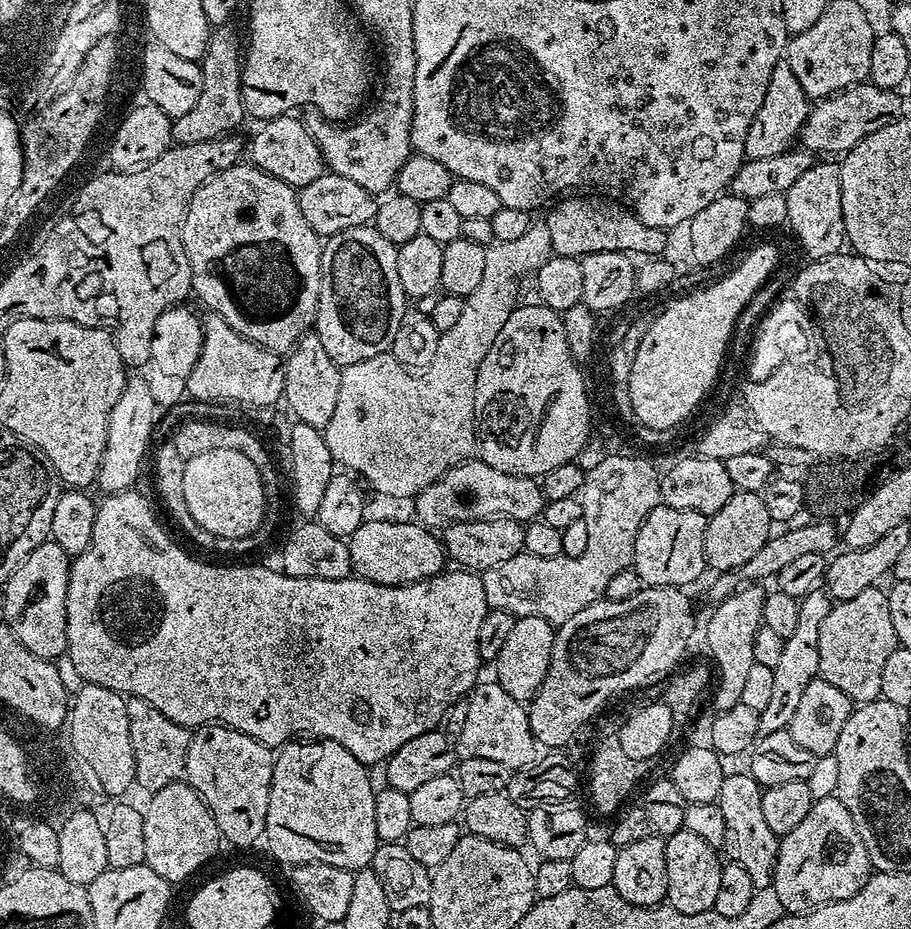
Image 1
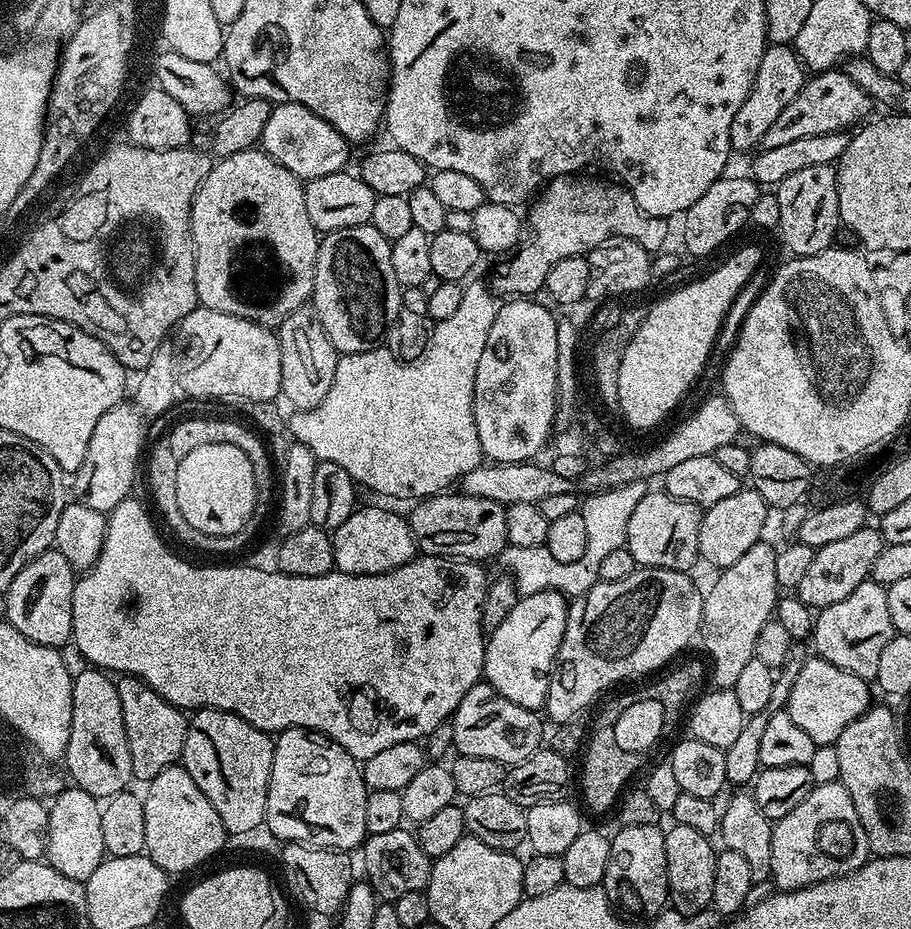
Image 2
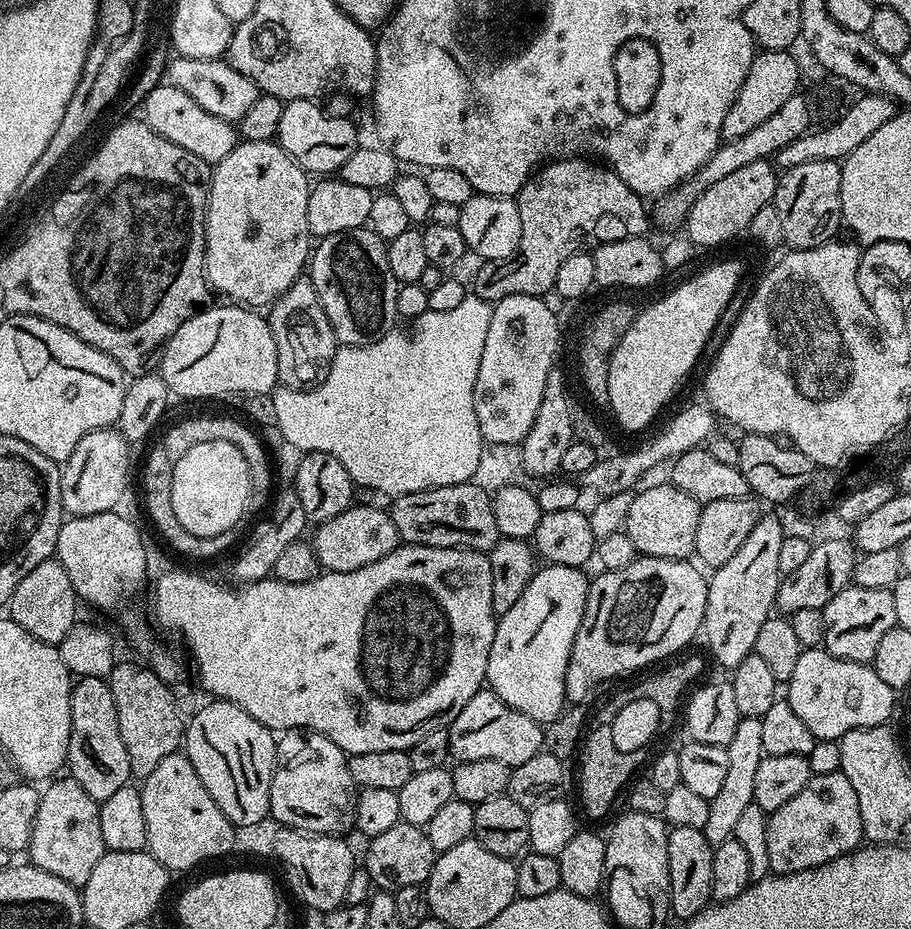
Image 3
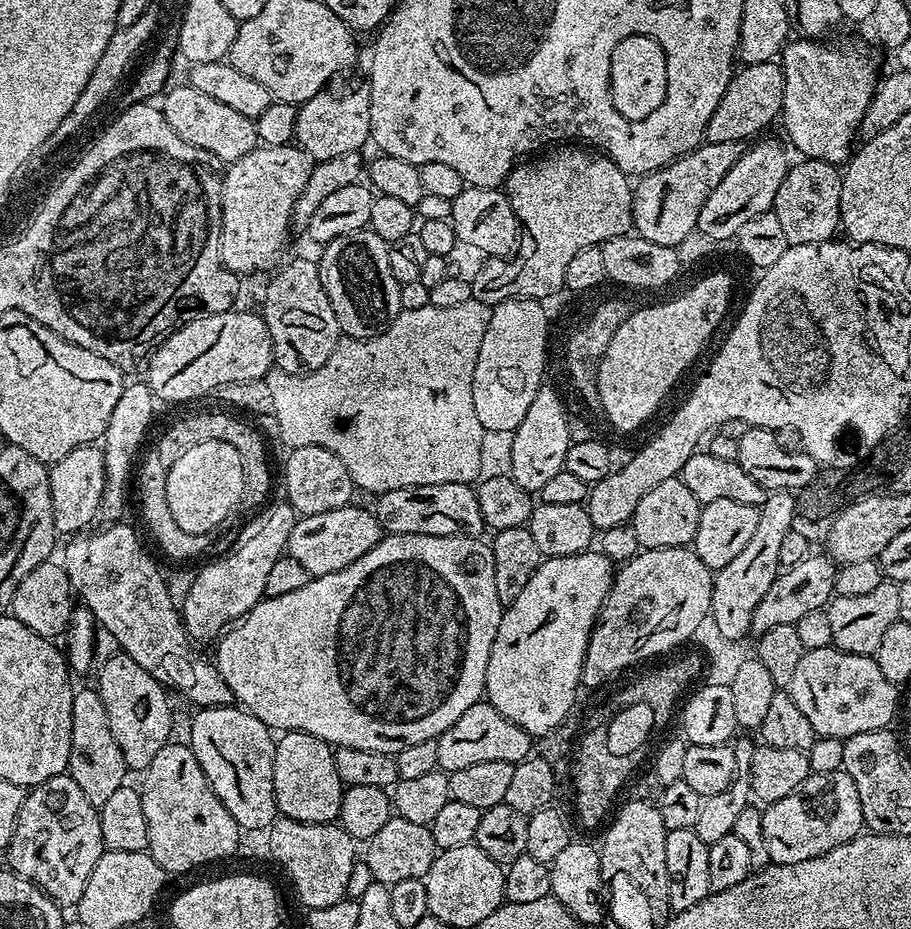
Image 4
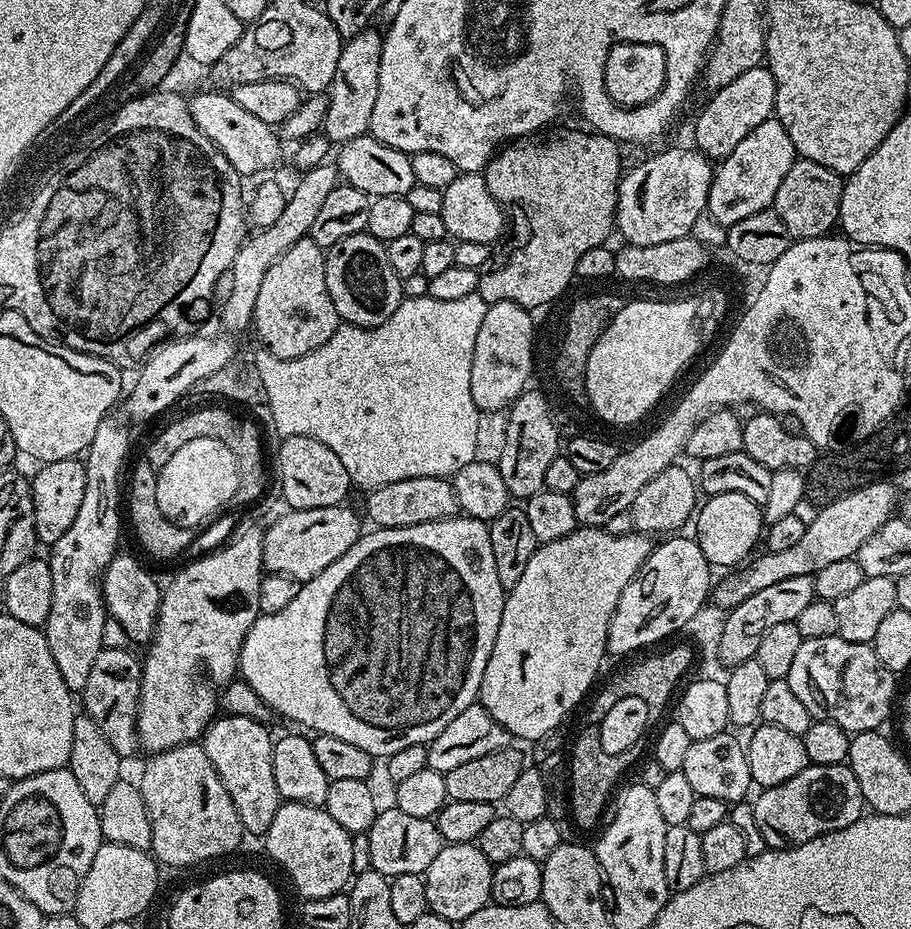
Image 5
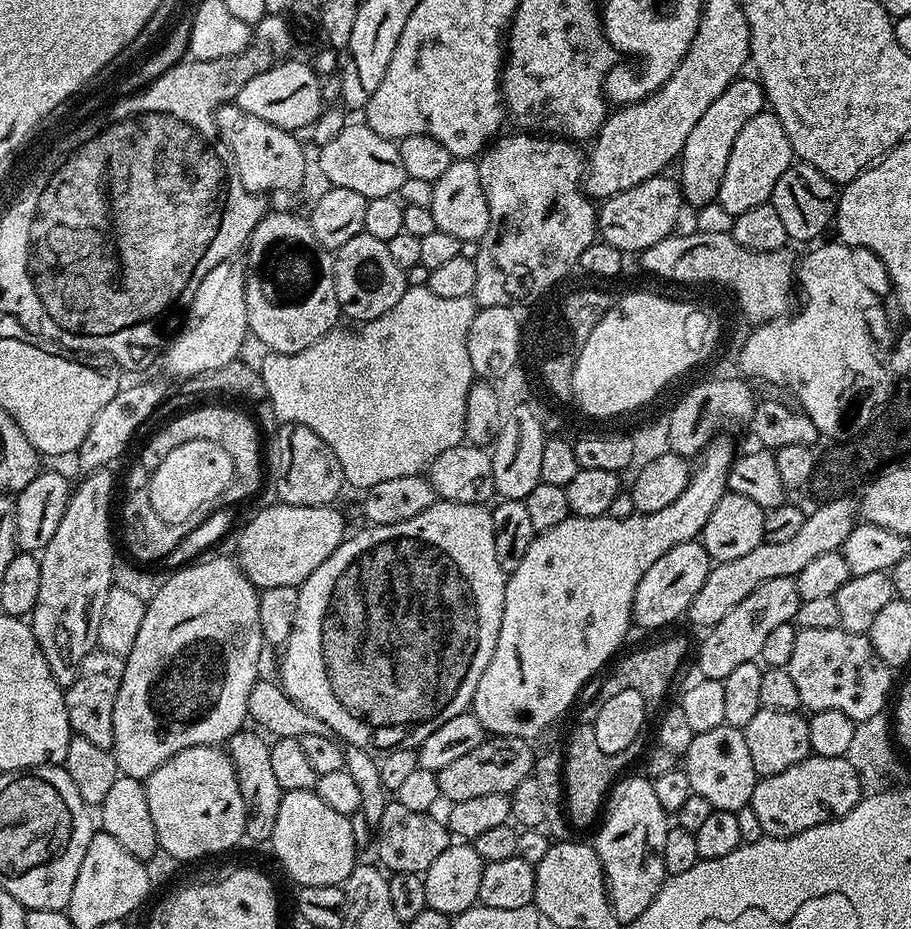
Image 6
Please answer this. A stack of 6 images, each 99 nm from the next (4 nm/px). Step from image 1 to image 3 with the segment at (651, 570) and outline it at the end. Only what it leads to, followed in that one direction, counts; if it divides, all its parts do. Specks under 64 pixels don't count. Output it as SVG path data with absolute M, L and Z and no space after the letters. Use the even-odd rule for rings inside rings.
M670 482L656 484L653 488L643 488L641 487L632 497L623 531L628 533L641 556L688 560L696 550L694 534L698 530L702 506L694 498L690 498L690 494L682 494L682 490L678 490Z

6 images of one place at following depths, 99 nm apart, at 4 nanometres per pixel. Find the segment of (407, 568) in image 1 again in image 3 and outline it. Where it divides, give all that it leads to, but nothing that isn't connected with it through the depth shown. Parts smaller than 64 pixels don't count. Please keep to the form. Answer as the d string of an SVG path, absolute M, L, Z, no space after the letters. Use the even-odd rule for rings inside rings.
M360 504L347 508L338 518L330 518L326 523L319 525L315 529L316 533L310 536L312 550L315 552L321 569L329 572L349 572L358 570L362 566L370 566L370 562L378 562L378 558L386 558L401 543L398 530L394 526L391 515L380 508L375 508L372 504Z

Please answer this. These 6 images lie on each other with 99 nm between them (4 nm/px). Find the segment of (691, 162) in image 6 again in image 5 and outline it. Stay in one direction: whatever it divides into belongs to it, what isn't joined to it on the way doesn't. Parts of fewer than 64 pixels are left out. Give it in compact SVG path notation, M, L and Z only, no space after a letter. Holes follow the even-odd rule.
M767 66L754 70L746 70L746 74L738 74L730 86L722 86L711 93L712 96L704 104L704 109L696 116L695 147L700 153L713 162L719 162L754 130L754 126L762 126L762 122L773 119L776 106L776 83L774 74L770 74Z

